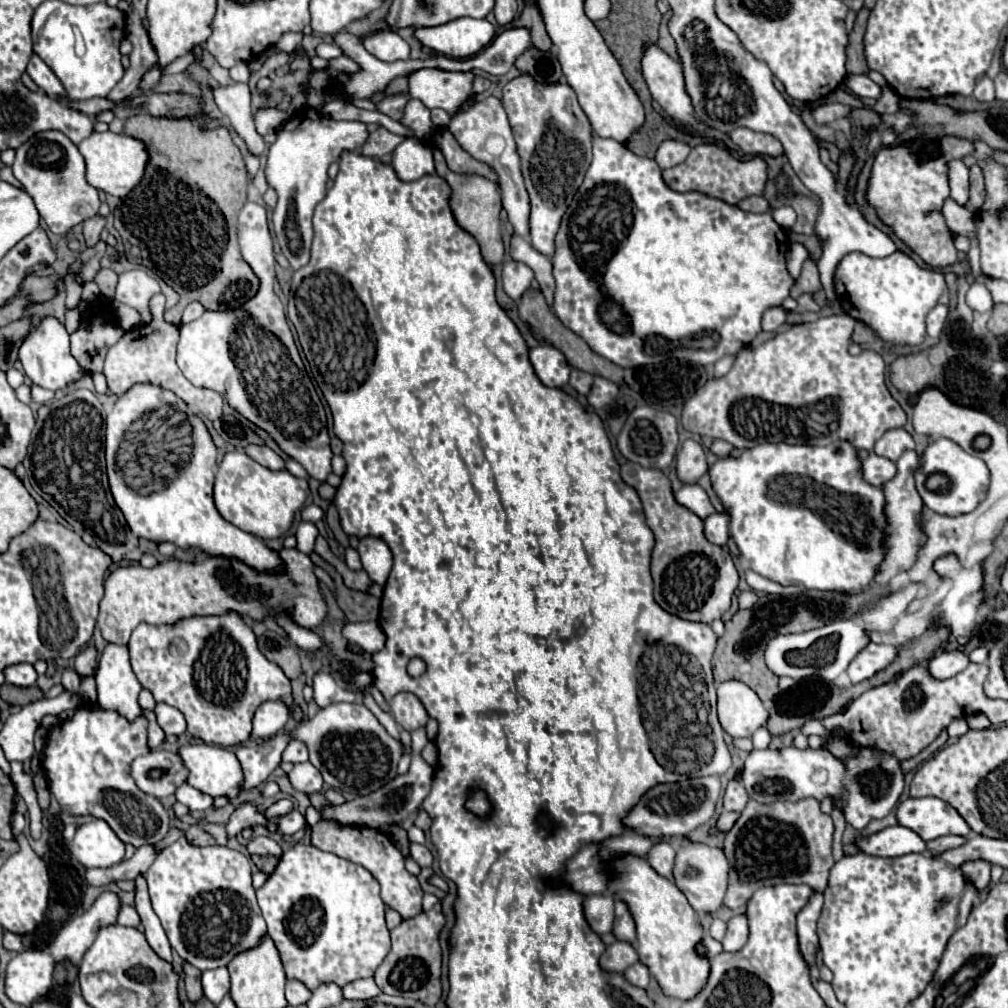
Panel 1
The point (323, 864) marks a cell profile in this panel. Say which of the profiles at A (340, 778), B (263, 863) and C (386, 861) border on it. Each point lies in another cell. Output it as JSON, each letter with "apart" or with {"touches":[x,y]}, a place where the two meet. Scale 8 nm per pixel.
{"A":"apart","B":{"touches":[275,867]},"C":{"touches":[357,864]}}

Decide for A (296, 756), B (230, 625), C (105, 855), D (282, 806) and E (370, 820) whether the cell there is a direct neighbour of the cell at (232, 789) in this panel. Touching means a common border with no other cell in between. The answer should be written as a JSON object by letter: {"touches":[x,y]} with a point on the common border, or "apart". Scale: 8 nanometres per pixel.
{"A":"apart","B":{"touches":[214,744]},"C":"apart","D":"apart","E":"apart"}

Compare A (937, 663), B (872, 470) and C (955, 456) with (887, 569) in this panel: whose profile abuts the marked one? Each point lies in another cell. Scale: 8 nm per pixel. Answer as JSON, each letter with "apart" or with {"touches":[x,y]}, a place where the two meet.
{"A":"apart","B":{"touches":[893,477]},"C":{"touches":[915,484]}}

